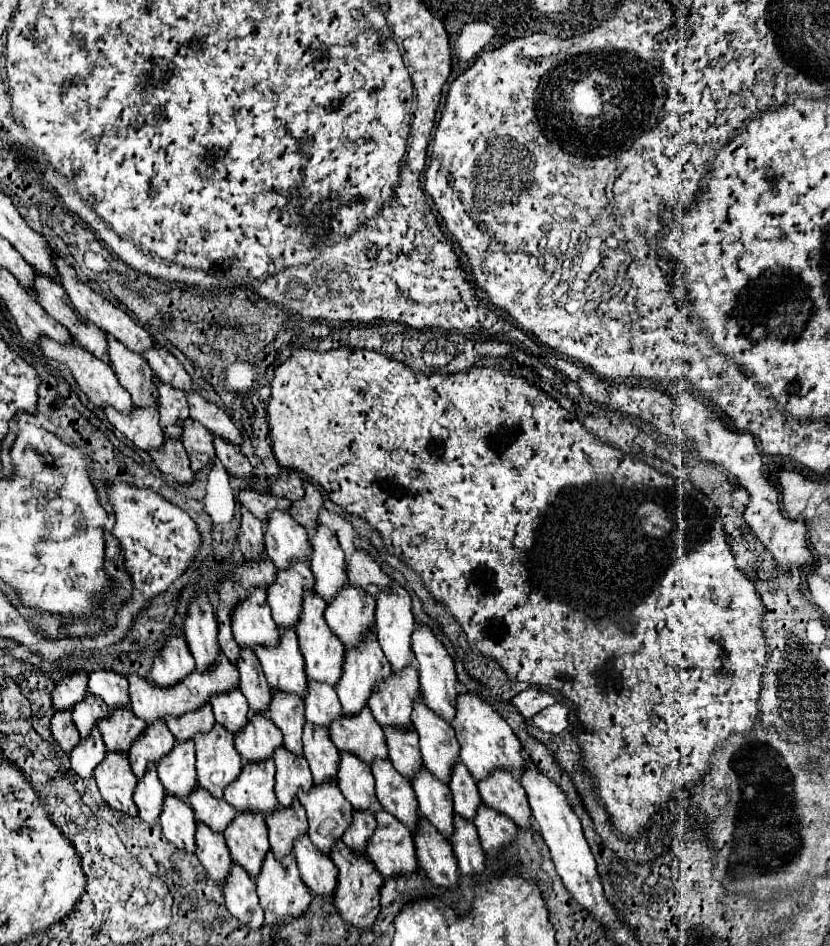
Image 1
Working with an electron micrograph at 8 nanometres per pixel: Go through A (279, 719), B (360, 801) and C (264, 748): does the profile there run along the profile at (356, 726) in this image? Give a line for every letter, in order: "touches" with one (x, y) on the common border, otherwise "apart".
A: apart
B: touches (355, 757)
C: apart

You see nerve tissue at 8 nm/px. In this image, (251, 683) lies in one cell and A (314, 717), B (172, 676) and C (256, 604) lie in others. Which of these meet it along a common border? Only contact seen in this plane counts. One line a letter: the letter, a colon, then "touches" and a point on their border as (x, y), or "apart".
A: apart
B: apart
C: touches (247, 647)

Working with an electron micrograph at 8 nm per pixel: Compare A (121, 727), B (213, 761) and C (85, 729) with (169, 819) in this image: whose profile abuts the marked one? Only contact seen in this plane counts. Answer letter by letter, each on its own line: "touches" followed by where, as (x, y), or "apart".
A: apart
B: apart
C: apart

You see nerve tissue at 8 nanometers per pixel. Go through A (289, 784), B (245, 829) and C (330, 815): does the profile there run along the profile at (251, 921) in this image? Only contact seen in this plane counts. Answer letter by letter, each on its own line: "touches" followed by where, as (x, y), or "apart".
A: apart
B: touches (244, 871)
C: apart

